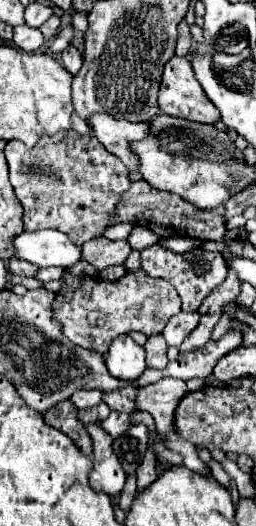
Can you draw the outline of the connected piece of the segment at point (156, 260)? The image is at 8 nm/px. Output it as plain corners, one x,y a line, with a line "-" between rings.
158,244
150,246
150,248
144,248
142,250
142,268
150,274
150,276
158,276
158,278
164,278
168,280
178,296
182,298
182,306
184,308
198,308
204,298
218,286
226,280
228,276
228,266
226,266
226,260
220,252
208,252
208,250
194,250
194,252
184,252
184,254
176,254
172,250
166,250

